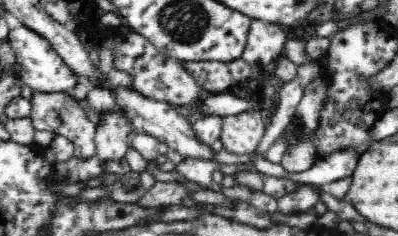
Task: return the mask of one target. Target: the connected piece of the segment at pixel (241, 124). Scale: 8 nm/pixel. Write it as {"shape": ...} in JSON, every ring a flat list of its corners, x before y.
{"shape":[[250,109,234,116,222,117,220,140,232,154,254,154,266,129,263,109]]}

